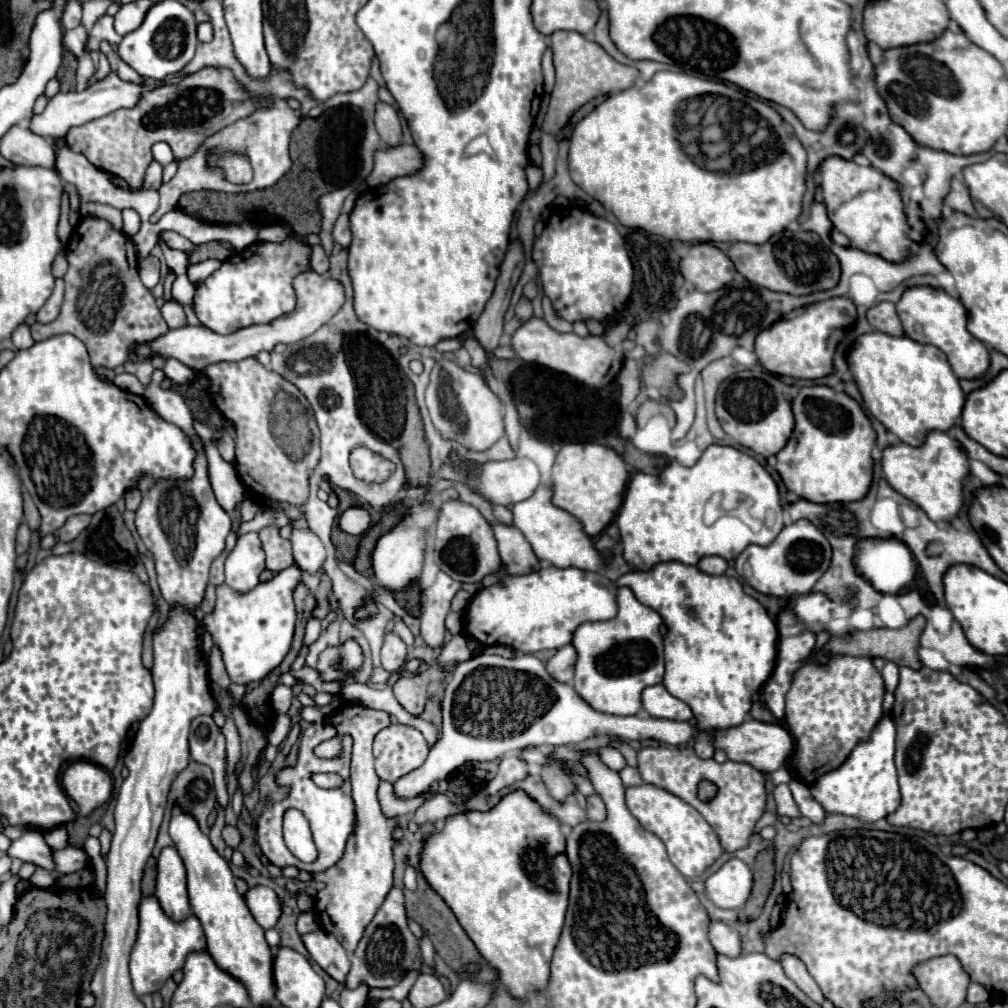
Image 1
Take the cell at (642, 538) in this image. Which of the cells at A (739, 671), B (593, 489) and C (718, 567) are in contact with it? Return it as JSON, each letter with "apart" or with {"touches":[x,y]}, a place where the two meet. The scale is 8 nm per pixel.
{"A":{"touches":[665,562]},"B":{"touches":[622,495]},"C":{"touches":[713,555]}}

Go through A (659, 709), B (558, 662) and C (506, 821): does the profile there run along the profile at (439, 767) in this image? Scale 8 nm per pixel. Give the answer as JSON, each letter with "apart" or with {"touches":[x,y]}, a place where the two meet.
{"A":{"touches":[665,718]},"B":{"touches":[554,678]},"C":"apart"}

